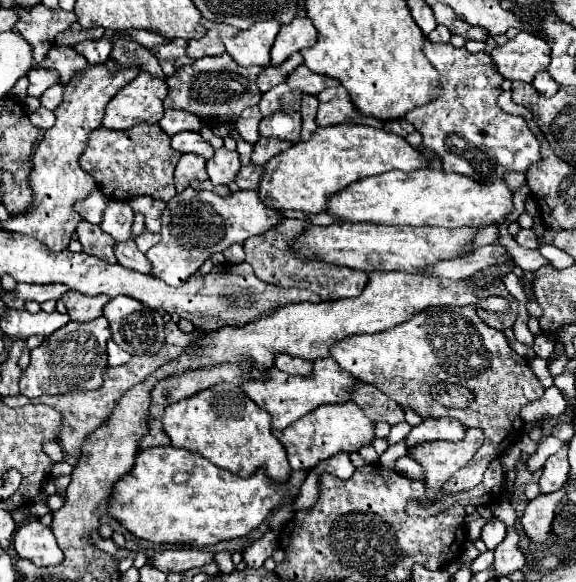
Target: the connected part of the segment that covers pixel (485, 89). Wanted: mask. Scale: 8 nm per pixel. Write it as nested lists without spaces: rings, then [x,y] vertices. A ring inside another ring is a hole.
[[[425,41],[423,53],[439,71],[443,91],[435,101],[407,113],[405,119],[423,135],[423,145],[441,159],[443,171],[491,183],[503,179],[509,171],[525,173],[533,163],[541,161],[539,141],[527,121],[505,113],[497,105],[503,77],[487,53],[469,53],[465,47],[455,49],[451,43],[431,41]]]

